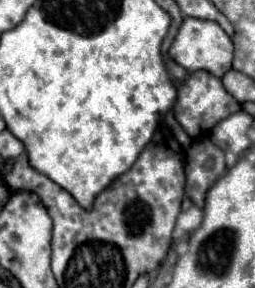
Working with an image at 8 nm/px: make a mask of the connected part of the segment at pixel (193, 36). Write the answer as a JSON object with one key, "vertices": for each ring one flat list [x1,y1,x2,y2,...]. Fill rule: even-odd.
{"vertices":[[187,17,183,21,183,25,179,27,179,33,169,47,169,57,189,73,201,69,201,71,207,71,207,73,221,79,223,73,227,73,231,69,233,41,215,21,201,21,201,19]]}

